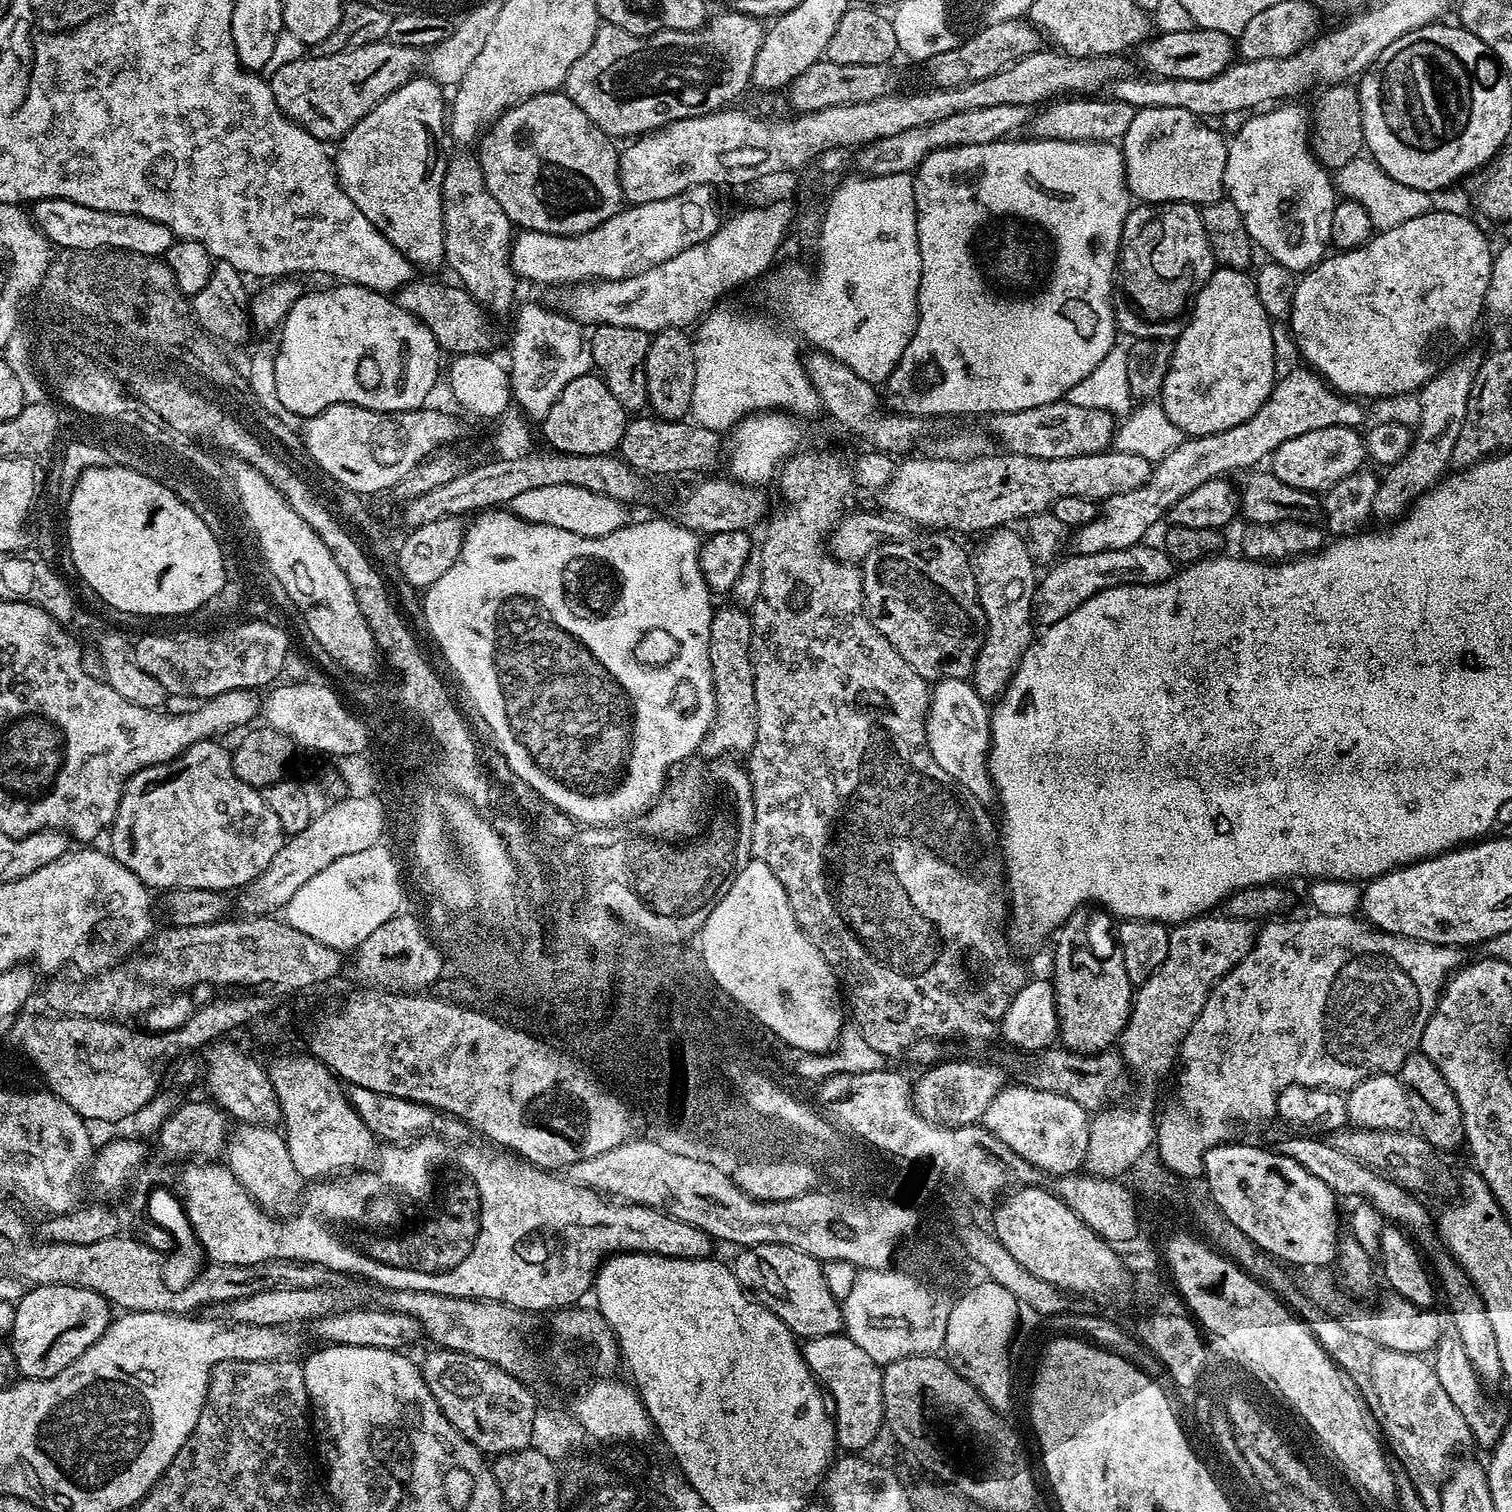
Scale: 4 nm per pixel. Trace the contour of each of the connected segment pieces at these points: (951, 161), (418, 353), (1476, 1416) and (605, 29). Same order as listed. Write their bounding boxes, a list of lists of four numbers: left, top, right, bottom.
[[886,138,1130,418],[274,282,442,418],[1434,1334,1510,1450],[563,10,766,138]]

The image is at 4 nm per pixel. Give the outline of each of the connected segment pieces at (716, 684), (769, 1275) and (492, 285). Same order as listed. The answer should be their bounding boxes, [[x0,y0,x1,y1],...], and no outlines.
[[698,606,756,760],[732,1244,844,1340],[442,156,518,317]]

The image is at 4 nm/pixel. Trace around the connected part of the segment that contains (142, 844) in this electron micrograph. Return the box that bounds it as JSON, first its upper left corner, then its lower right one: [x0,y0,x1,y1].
[110,739,286,894]

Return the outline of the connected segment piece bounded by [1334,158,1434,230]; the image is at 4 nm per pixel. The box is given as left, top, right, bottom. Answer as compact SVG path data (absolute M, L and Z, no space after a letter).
M1357 158L1334 172L1334 187L1343 199L1358 202L1370 214L1373 229L1383 230L1402 226L1402 222L1410 222L1410 218L1418 218L1422 214L1433 211L1433 197L1422 190L1414 190L1414 186L1402 186L1402 182L1394 182L1386 170L1376 165L1371 158Z

